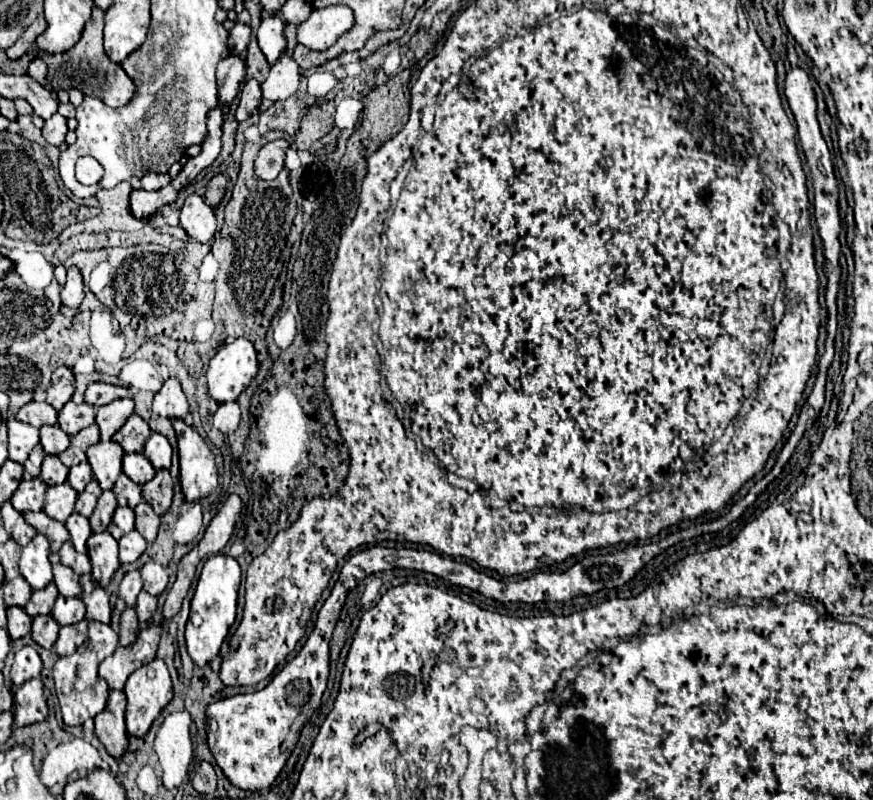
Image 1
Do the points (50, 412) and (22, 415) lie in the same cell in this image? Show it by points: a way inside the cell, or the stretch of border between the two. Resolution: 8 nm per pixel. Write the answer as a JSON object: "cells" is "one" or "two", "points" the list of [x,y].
{"cells":"one","points":[[23,411]]}

